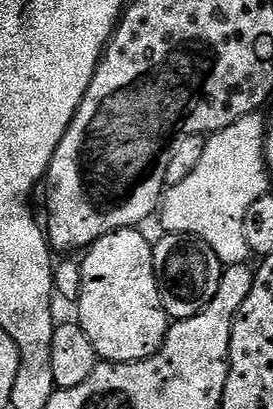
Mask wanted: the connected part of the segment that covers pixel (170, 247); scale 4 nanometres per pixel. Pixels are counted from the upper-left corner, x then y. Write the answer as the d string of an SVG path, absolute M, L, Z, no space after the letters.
M165 234L162 237L153 244L153 265L165 312L174 321L198 316L219 290L222 262L207 242L195 236Z

